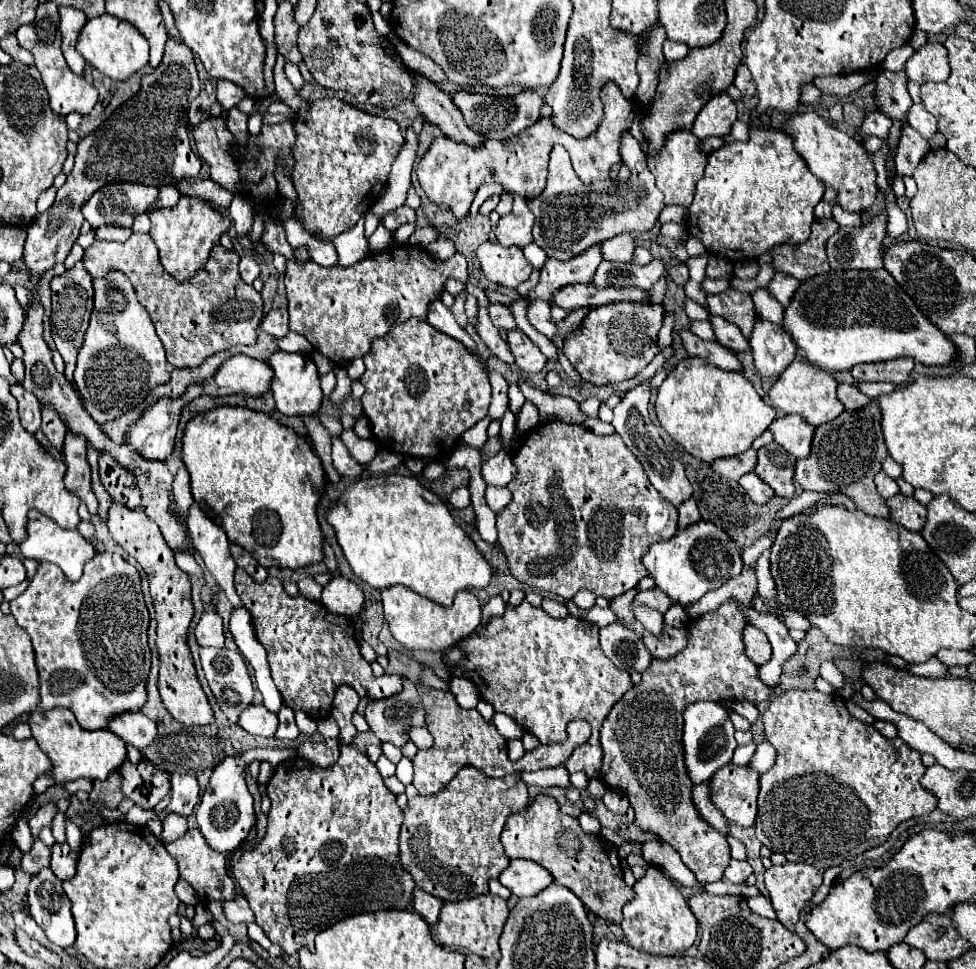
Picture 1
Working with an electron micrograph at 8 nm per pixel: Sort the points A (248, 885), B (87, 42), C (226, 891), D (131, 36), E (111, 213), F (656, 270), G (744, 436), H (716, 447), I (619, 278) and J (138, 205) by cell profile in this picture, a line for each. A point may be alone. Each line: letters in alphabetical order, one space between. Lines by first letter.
A
B D
C
E J
F I
G H

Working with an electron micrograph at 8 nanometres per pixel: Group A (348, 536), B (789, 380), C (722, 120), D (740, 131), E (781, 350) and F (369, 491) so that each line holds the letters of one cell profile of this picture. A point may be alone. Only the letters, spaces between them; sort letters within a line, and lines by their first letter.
A F
B
C
D
E

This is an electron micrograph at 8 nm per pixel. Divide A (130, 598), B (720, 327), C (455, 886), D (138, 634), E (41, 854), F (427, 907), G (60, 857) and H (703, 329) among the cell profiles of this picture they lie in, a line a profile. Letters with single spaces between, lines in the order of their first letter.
A D
B
C
E
F
G
H

